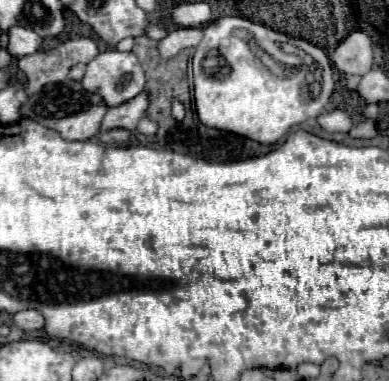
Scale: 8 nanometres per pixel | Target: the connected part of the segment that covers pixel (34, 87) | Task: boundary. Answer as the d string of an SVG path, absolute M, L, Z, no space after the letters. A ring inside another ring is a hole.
M75 38L65 44L59 44L53 50L37 52L17 60L19 68L27 76L27 90L39 92L45 84L63 82L73 64L91 62L99 54L97 44L91 38Z

